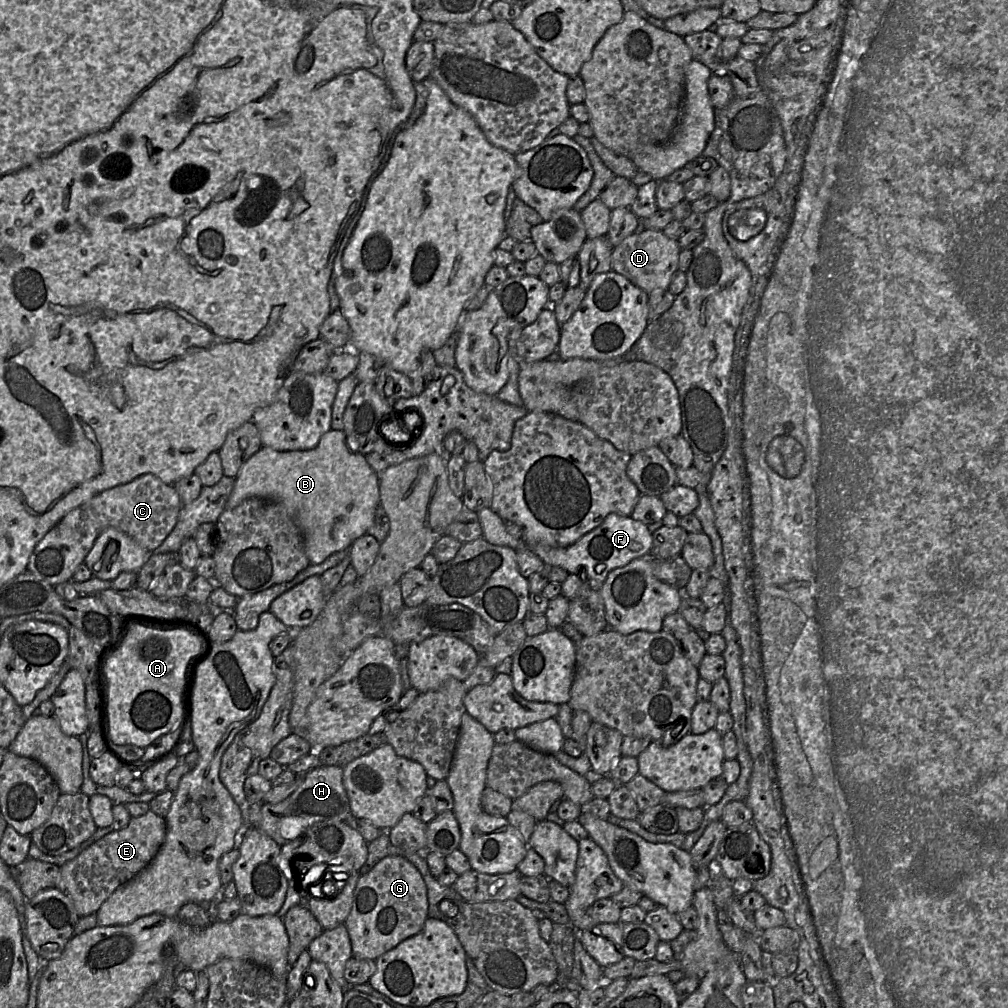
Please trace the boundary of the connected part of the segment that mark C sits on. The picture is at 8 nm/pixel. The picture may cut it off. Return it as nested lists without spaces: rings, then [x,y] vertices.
[[[144,474],[128,483],[102,491],[66,514],[38,542],[30,555],[27,569],[52,586],[73,580],[77,567],[84,562],[97,537],[109,527],[114,527],[126,533],[143,549],[152,552],[162,544],[173,530],[178,521],[181,508],[182,503],[179,494],[173,485],[162,482],[152,474]]]

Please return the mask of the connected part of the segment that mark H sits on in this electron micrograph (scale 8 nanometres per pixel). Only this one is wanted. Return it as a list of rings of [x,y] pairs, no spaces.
[[[320,765],[301,777],[300,785],[285,800],[276,804],[263,804],[255,827],[282,846],[297,839],[315,823],[328,820],[346,821],[352,815],[343,784],[343,767]]]

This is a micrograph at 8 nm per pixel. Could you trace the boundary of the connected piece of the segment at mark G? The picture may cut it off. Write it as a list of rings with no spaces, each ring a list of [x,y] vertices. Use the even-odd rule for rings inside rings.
[[[402,856],[383,858],[368,873],[360,876],[354,890],[351,911],[344,923],[351,940],[352,957],[376,960],[400,942],[419,933],[427,918],[427,887],[418,869]]]

